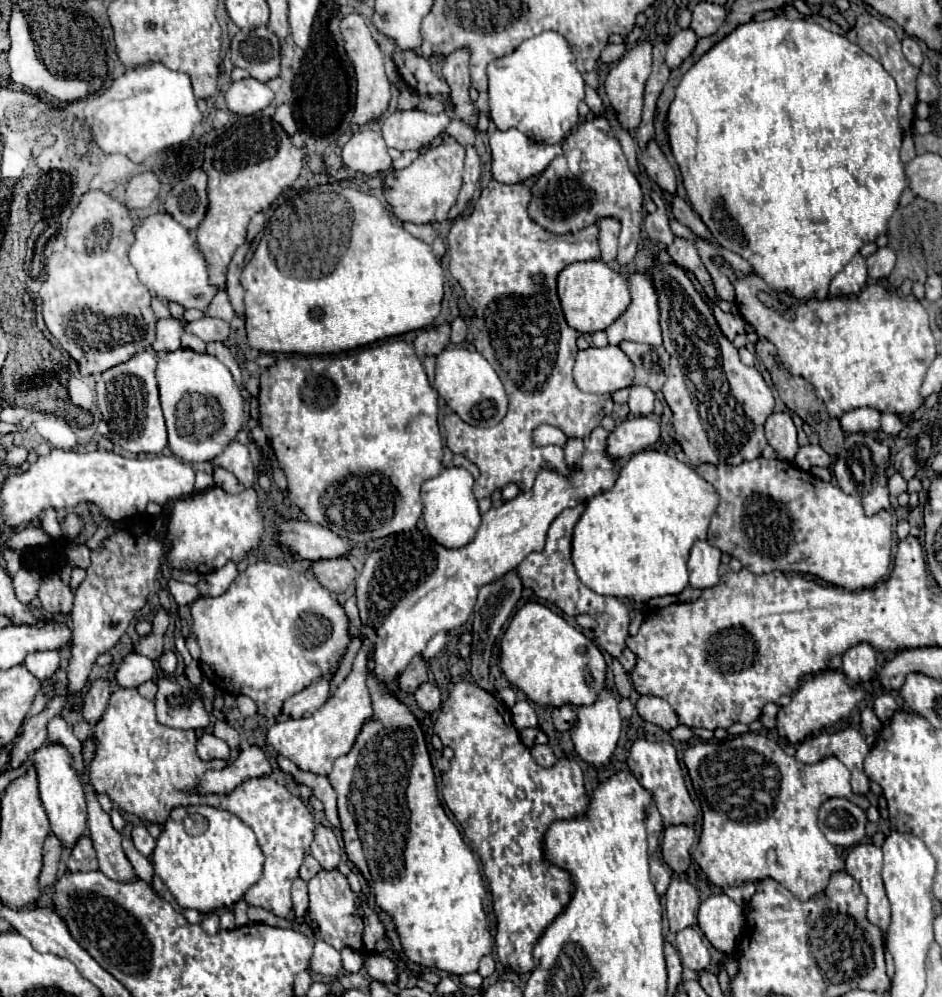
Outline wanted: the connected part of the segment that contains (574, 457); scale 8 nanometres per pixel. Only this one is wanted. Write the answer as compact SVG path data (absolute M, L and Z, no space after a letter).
M569 439L565 445L565 461L571 469L579 463L581 455L583 455L583 441L581 439Z

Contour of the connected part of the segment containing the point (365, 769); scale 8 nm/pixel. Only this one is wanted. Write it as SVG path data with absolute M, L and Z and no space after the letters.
M373 673L367 677L367 687L371 691L375 717L361 727L349 755L335 759L333 771L327 775L337 793L345 853L367 879L375 895L375 903L391 915L403 953L409 961L423 967L437 967L449 975L473 973L477 971L481 957L489 955L493 949L489 921L491 895L483 883L471 849L441 807L419 721L411 709L401 703Z

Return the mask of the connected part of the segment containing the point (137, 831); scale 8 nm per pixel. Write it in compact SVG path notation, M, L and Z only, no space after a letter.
M143 825L133 827L131 839L133 839L133 843L135 843L135 849L137 849L141 855L147 857L147 855L153 853L153 849L155 849L155 839L149 835L149 831L147 831Z

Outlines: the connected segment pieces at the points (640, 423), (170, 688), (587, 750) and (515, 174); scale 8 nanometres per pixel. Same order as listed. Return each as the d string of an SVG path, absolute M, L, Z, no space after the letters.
M633 417L621 421L607 439L607 455L611 459L627 459L649 445L653 445L661 435L661 425L655 417Z
M169 677L157 679L155 713L161 725L173 729L203 729L211 723L201 697Z
M603 687L593 705L581 705L581 707L573 707L573 709L577 713L577 721L571 727L571 739L573 739L573 745L579 753L579 757L597 767L605 767L617 747L619 733L621 733L621 715L617 709L615 691L611 691L609 687Z
M497 129L491 135L489 145L491 145L491 171L495 181L499 183L521 183L533 175L539 175L541 171L547 169L547 165L555 159L555 155L561 155L561 145L537 143L517 129L507 129L507 131Z

